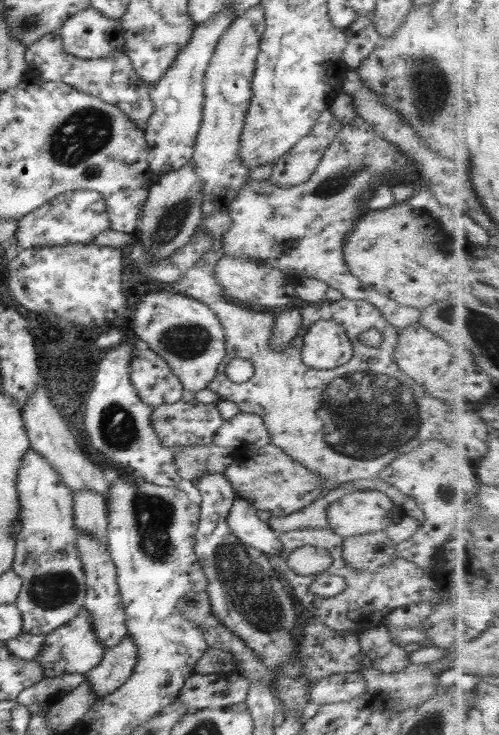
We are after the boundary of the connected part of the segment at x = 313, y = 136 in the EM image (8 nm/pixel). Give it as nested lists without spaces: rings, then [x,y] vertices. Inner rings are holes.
[[[332,111],[320,112],[312,132],[298,140],[297,144],[272,165],[272,174],[268,181],[282,188],[306,183],[342,128],[344,123],[340,123],[332,115]]]

